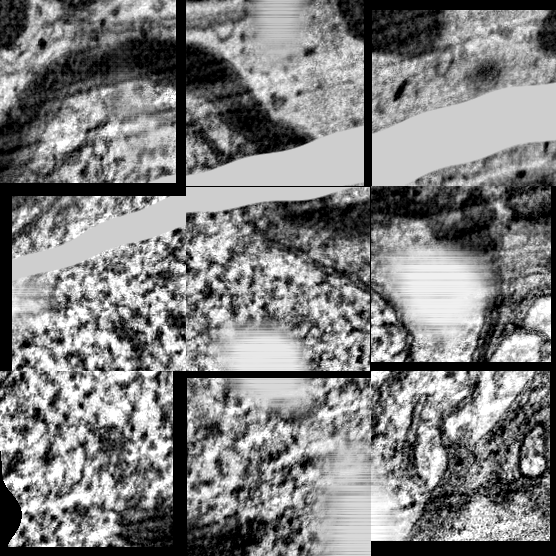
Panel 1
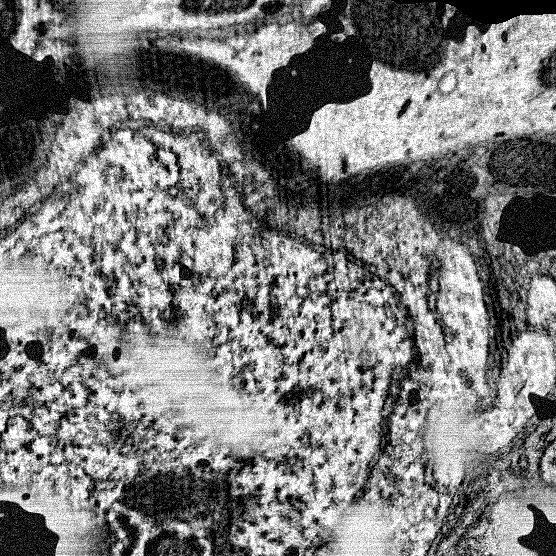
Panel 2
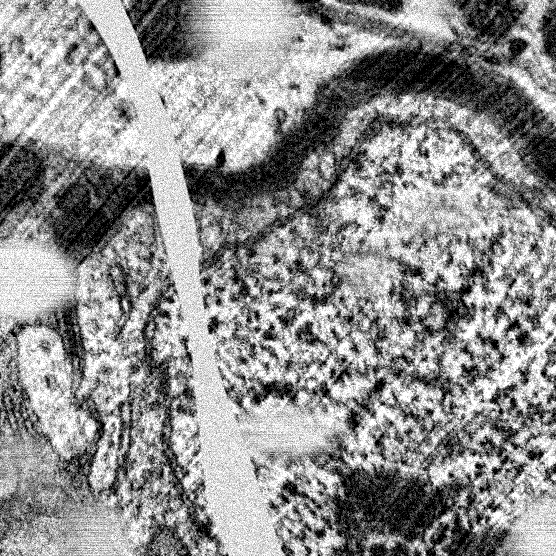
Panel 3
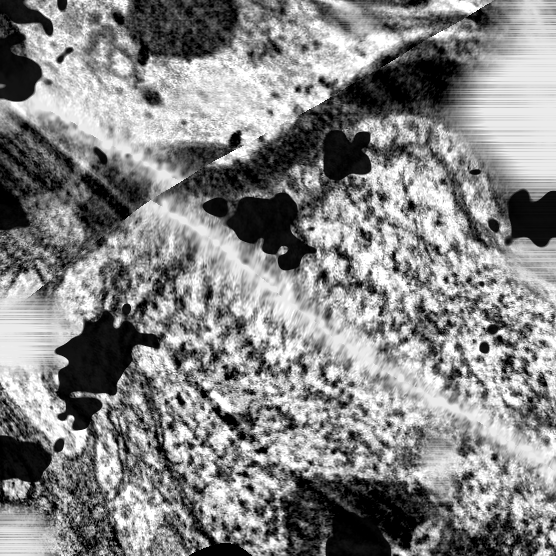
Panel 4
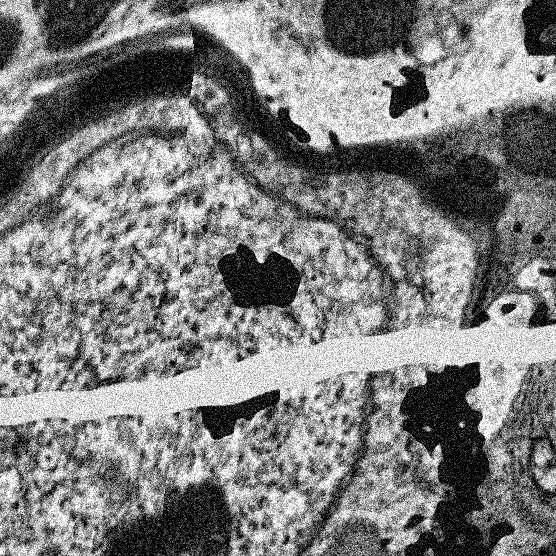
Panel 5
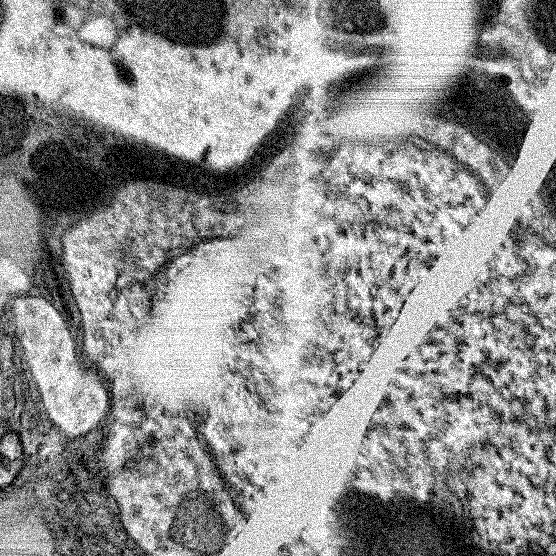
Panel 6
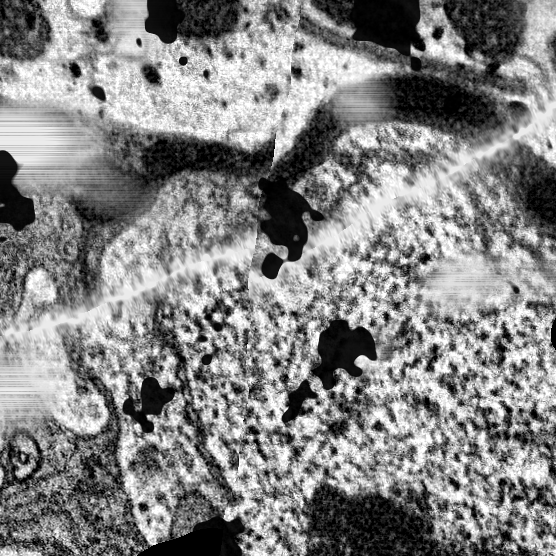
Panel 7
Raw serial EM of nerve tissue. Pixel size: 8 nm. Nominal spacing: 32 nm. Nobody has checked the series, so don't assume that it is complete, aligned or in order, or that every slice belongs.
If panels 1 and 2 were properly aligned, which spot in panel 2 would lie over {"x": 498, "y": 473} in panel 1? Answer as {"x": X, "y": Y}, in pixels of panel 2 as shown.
{"x": 521, "y": 479}

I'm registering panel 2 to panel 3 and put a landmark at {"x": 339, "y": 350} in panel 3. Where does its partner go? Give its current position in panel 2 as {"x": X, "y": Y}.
{"x": 239, "y": 367}

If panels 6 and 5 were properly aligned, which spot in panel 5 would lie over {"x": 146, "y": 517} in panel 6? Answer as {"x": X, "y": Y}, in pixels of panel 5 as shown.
{"x": 408, "y": 535}

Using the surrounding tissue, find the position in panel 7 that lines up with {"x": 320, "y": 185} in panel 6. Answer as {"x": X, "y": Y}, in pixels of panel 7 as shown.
{"x": 352, "y": 200}

